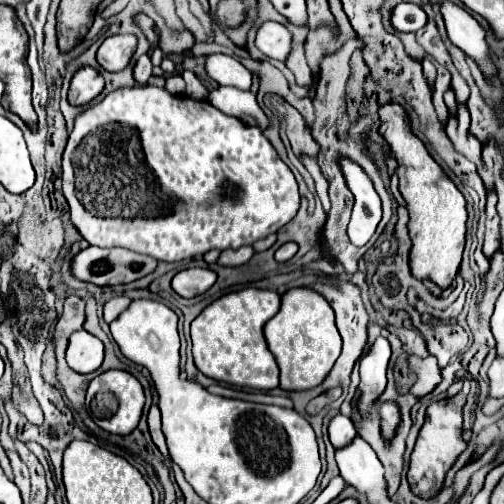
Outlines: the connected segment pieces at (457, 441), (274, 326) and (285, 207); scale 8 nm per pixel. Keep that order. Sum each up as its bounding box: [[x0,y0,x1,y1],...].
[[407,384,467,498],[265,288,341,390],[63,86,299,262]]

